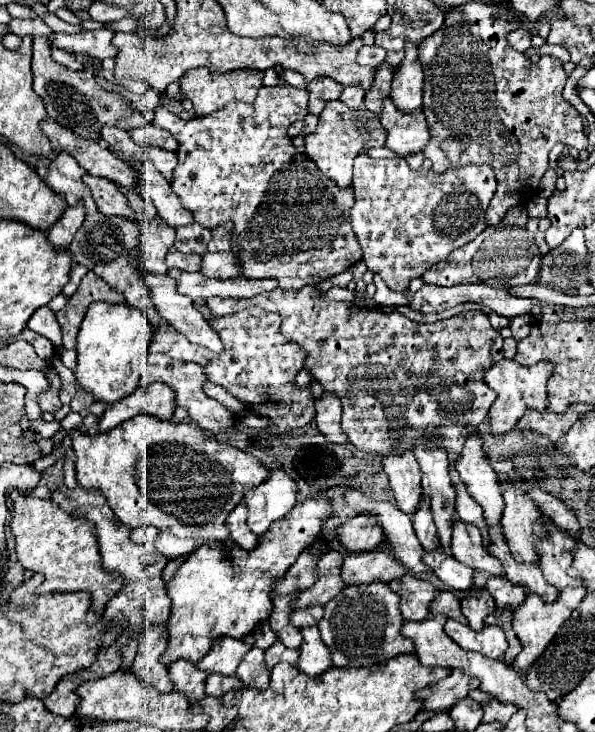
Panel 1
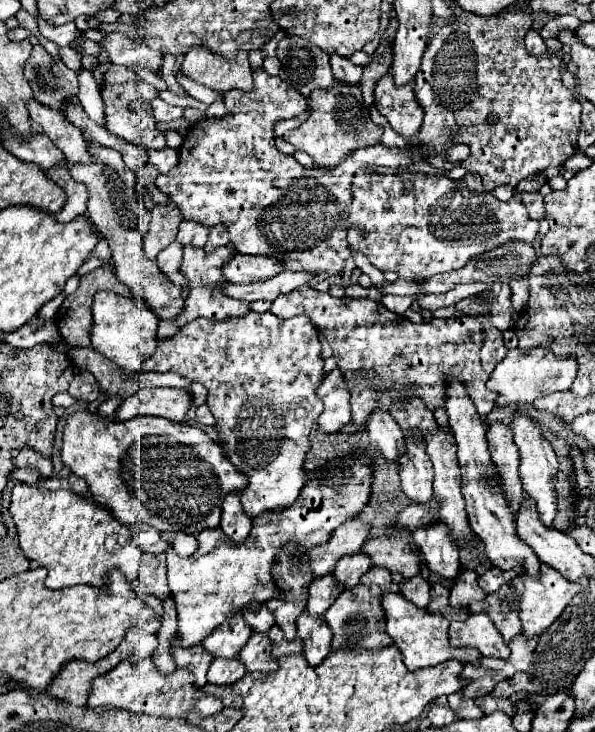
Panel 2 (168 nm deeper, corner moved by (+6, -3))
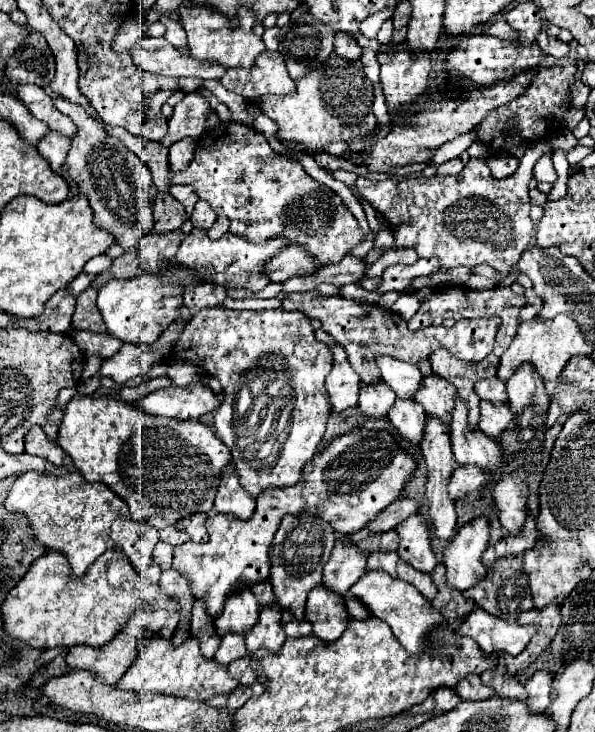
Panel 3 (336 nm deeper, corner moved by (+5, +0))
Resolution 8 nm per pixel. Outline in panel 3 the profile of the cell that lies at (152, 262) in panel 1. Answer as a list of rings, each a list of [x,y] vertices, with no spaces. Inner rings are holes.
[[[158,192],[154,200],[154,234],[178,230],[186,222],[184,206],[170,192]]]

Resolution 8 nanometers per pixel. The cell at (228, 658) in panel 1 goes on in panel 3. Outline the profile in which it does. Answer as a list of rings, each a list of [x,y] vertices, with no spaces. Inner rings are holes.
[[[242,588],[242,592],[234,592],[226,600],[226,608],[222,610],[222,616],[214,620],[218,636],[226,634],[246,634],[256,622],[260,614],[260,604],[254,598],[250,588]]]

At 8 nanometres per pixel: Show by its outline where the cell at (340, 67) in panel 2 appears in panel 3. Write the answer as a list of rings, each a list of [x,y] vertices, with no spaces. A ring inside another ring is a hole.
[[[336,32],[334,50],[338,52],[338,56],[350,58],[350,60],[360,58],[360,54],[362,54],[362,48],[360,48],[358,42],[354,40],[354,36],[346,36],[346,32]]]

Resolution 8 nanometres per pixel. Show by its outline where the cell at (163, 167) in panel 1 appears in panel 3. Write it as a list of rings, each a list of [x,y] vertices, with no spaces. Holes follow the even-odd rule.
[[[190,92],[184,96],[180,104],[174,106],[174,114],[170,118],[168,134],[164,136],[162,144],[172,146],[174,142],[182,140],[184,136],[202,136],[206,130],[206,116],[208,116],[208,100],[200,92]]]

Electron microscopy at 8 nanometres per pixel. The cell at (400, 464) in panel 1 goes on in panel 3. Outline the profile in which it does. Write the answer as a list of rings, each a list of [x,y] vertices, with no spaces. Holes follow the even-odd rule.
[[[380,380],[378,384],[366,384],[360,388],[360,402],[358,406],[362,408],[362,412],[366,416],[386,416],[390,406],[394,404],[396,396],[394,392],[390,392],[390,388],[386,388],[384,380]]]

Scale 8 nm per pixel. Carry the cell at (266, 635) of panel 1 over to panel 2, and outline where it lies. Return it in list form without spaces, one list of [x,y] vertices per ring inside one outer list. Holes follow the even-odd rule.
[[[261,605],[259,611],[245,611],[245,619],[253,629],[253,633],[259,633],[259,635],[265,635],[273,625],[273,615],[271,611],[267,611],[267,605]]]

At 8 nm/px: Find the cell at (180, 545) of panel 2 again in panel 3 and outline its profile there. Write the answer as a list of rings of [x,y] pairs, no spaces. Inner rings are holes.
[[[198,512],[198,514],[190,516],[190,522],[186,526],[186,532],[190,534],[190,540],[194,540],[194,542],[206,542],[208,540],[208,532],[206,532],[204,522],[206,522],[206,512],[204,514]]]

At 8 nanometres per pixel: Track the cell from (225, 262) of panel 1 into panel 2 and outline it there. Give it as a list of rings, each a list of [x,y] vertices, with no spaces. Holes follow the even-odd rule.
[[[233,255],[225,267],[221,267],[223,279],[229,283],[255,283],[269,279],[277,273],[281,273],[281,265],[277,259],[271,257],[261,257],[261,255]]]

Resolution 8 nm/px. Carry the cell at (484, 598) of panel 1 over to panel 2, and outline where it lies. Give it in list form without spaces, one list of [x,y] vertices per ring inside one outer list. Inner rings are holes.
[[[461,571],[451,587],[449,605],[453,609],[469,609],[473,601],[483,601],[485,593],[477,585],[477,573],[475,571]]]

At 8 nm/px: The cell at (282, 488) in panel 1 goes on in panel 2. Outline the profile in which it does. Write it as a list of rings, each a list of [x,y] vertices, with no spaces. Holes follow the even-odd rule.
[[[251,311],[241,319],[227,319],[221,323],[199,317],[181,327],[173,337],[159,341],[157,351],[143,363],[143,371],[175,371],[191,381],[199,381],[207,389],[207,405],[217,419],[219,439],[225,443],[223,449],[235,467],[249,475],[249,485],[239,497],[251,519],[265,511],[293,505],[305,485],[303,461],[309,451],[309,433],[323,411],[323,403],[315,395],[323,371],[319,351],[317,329],[305,315],[279,319],[269,311]]]

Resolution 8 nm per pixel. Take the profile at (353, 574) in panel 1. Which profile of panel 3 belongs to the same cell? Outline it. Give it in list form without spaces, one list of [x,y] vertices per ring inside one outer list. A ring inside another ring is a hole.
[[[412,514],[396,528],[396,532],[402,538],[398,548],[400,560],[406,560],[420,572],[432,572],[438,560],[432,550],[430,518],[424,518],[422,514]]]

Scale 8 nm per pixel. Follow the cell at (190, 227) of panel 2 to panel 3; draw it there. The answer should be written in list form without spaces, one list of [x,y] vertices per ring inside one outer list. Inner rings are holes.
[[[198,200],[192,212],[192,226],[208,230],[214,224],[214,220],[216,220],[216,212],[210,208],[210,204]]]

